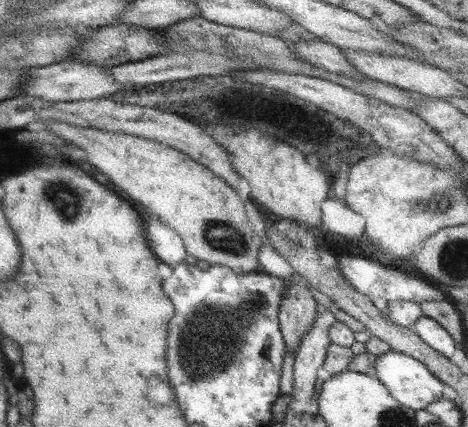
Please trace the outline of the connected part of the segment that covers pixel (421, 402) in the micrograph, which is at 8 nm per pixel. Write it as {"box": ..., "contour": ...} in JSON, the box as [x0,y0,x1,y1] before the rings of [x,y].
{"box":[375,351,444,411],"contour":[[[389,351],[377,357],[375,361],[376,377],[387,387],[391,397],[399,404],[413,411],[425,410],[429,404],[443,398],[444,382],[434,377],[434,374],[416,358]]]}

